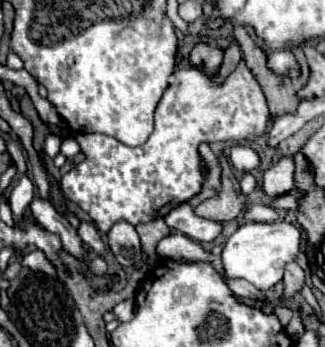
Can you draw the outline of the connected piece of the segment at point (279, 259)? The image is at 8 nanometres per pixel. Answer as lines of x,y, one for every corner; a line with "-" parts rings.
245,223
223,245
221,267
227,279
247,279
253,287
267,291
283,281
283,267
299,251
301,229
291,223

